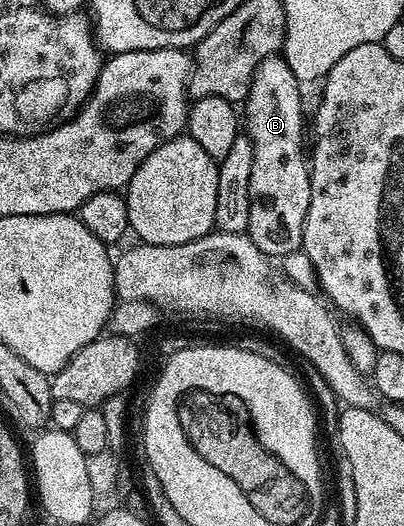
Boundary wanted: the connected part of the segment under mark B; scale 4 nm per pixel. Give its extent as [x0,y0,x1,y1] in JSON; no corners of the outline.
[242,54,310,257]

